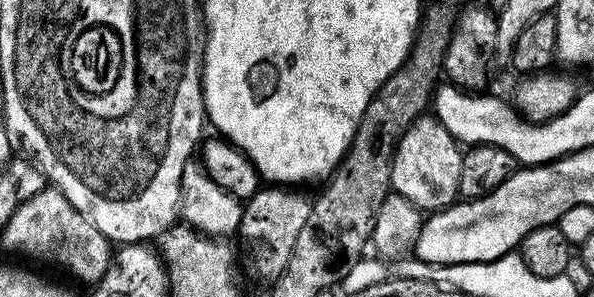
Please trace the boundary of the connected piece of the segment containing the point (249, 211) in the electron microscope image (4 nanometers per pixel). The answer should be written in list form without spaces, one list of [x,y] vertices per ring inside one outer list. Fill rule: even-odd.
[[[268,185],[243,204],[239,238],[248,242],[249,253],[264,265],[264,273],[270,281],[275,281],[286,269],[290,253],[294,253],[294,241],[298,241],[302,225],[306,225],[310,218],[313,200],[307,199],[300,191],[303,190],[288,185]]]

